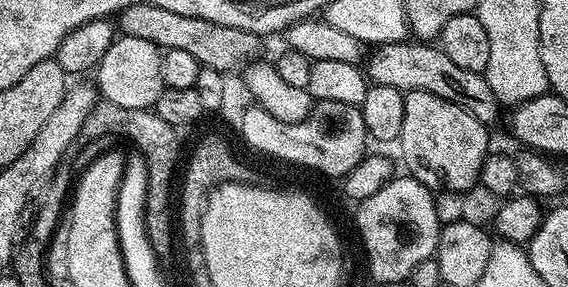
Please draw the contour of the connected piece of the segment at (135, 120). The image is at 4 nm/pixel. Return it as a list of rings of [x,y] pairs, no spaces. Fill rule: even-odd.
[[[99,102],[93,107],[92,114],[87,118],[83,129],[84,135],[97,140],[100,136],[122,136],[134,144],[142,159],[145,160],[147,188],[145,196],[145,226],[149,242],[155,251],[163,250],[163,242],[167,239],[169,229],[164,225],[164,205],[171,199],[175,188],[173,171],[177,168],[177,136],[178,129],[173,128],[163,118],[159,118],[156,110],[127,110],[123,106],[115,106]],[[173,188],[173,190],[172,190]],[[171,191],[172,192],[169,192]]]

